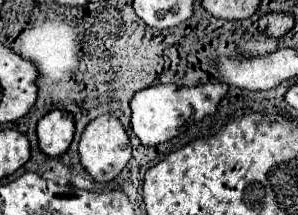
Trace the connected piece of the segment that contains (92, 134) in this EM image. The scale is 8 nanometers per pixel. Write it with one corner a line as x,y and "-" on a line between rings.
103,114
85,126
81,140
79,140
79,156
81,156
83,168
97,182
109,182
125,168
125,164
131,160
131,144
129,144
129,136
127,136
125,128
121,126
121,122
117,120
117,116

